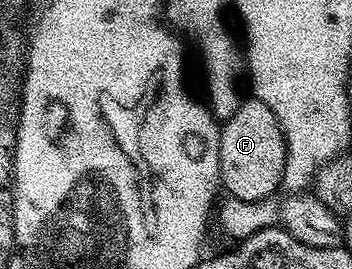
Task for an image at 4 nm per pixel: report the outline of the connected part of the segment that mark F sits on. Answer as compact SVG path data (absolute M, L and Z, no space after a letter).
M255 97L245 98L234 109L230 118L223 120L220 127L220 186L233 195L240 205L260 205L277 190L281 190L284 182L284 166L286 165L286 140L278 125L278 117L262 105Z

